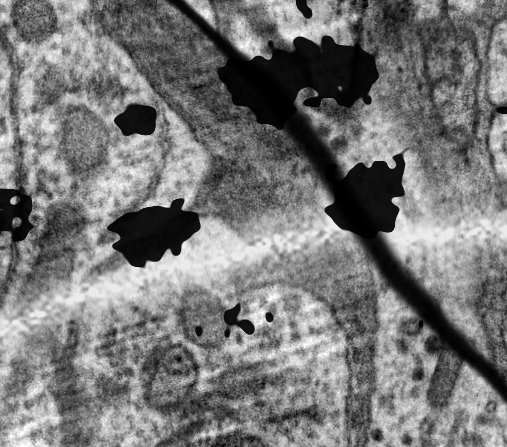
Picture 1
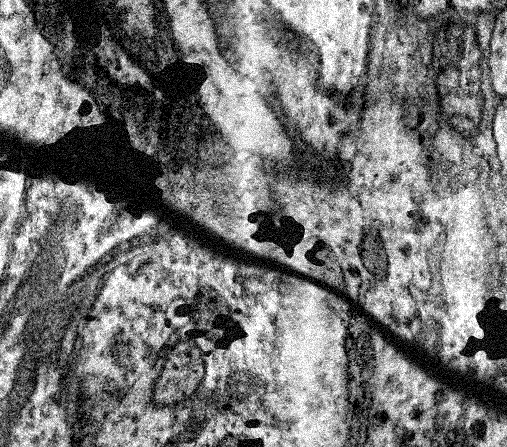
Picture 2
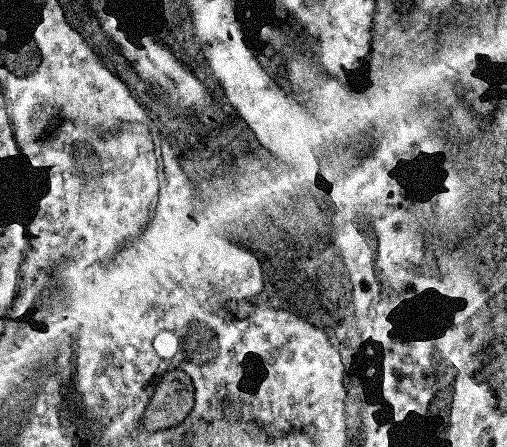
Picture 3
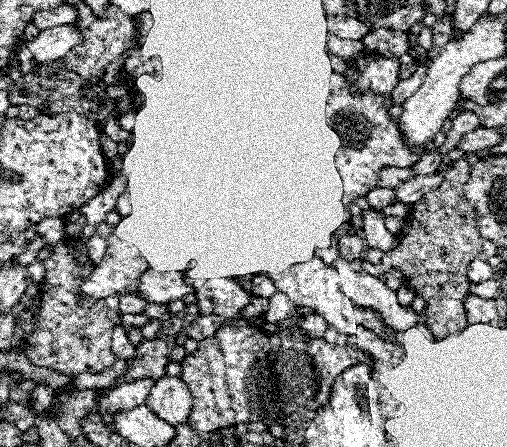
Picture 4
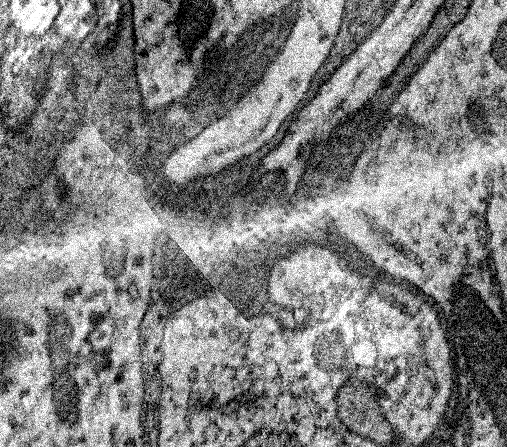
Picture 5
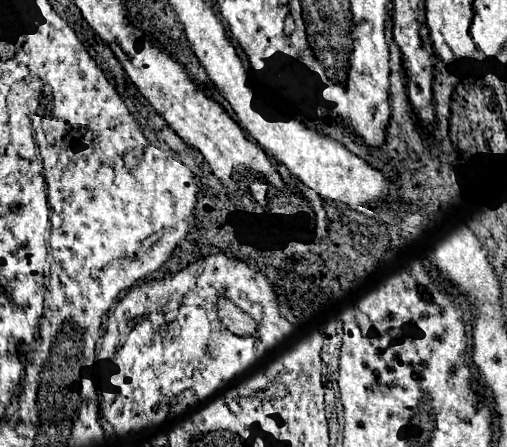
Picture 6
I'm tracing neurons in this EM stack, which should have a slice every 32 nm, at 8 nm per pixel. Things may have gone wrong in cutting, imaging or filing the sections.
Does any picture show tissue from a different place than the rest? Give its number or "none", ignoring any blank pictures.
4

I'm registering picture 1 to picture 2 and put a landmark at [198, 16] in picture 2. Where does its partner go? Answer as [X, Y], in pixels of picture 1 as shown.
[201, 0]

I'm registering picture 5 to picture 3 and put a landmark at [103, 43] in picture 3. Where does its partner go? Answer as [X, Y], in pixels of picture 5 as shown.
[429, 37]

